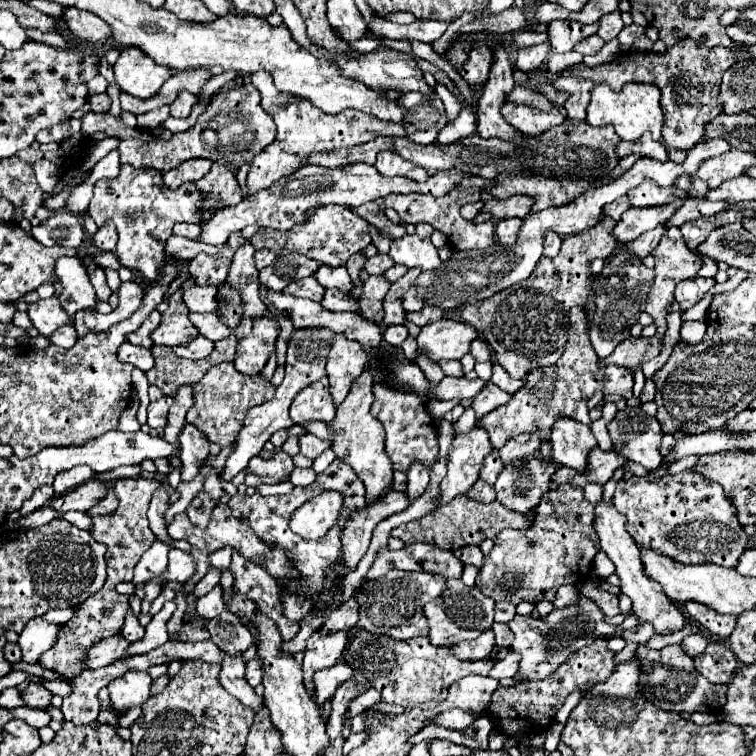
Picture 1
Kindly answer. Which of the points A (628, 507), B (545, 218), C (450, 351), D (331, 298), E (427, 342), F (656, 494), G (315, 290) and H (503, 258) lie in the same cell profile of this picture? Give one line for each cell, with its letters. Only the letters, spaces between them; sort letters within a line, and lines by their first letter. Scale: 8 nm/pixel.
A F
B H
C E
D
G

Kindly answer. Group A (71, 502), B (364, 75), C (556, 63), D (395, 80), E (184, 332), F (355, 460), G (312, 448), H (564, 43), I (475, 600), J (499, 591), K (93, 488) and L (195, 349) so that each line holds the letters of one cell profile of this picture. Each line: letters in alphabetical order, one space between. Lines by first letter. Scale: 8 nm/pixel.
A K
B D
C
E
F
G
H
I
J
L

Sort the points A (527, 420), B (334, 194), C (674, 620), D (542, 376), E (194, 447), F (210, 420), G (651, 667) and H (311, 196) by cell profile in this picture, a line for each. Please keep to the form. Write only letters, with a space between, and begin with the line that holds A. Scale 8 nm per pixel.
A D
B H
C
E
F
G

